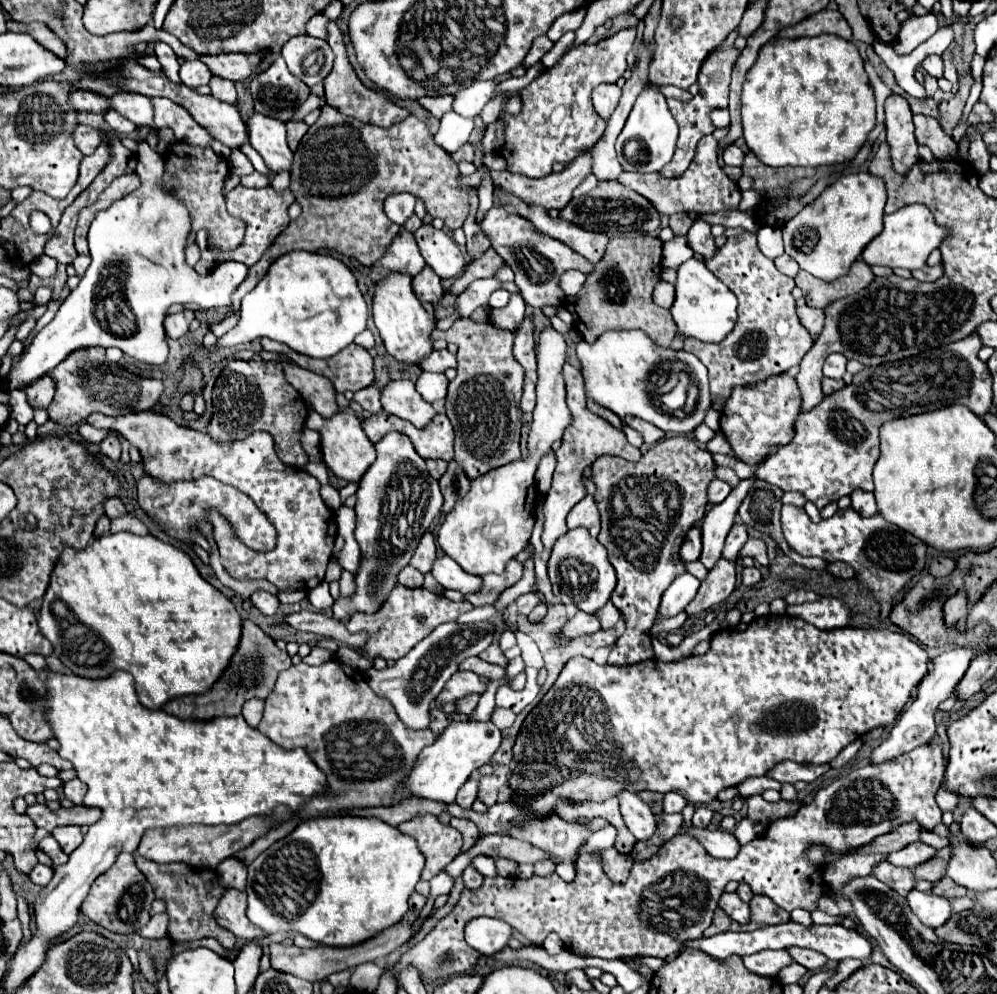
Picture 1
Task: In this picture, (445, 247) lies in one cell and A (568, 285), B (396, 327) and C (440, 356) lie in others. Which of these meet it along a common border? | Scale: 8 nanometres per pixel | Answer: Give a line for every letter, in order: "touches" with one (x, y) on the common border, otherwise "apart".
A: apart
B: apart
C: apart

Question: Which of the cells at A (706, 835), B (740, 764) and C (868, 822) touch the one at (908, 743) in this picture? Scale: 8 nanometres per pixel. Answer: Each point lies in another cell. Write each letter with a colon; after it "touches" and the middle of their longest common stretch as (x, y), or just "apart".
A: apart
B: touches (900, 712)
C: touches (899, 755)

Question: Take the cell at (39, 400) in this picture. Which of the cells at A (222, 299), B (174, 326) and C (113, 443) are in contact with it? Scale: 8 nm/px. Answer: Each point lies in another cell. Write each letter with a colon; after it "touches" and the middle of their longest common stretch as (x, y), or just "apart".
A: touches (37, 379)
B: apart
C: apart

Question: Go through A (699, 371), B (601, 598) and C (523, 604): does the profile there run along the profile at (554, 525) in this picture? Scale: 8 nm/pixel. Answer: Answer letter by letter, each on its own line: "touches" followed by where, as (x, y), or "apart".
A: touches (583, 381)
B: touches (558, 538)
C: apart

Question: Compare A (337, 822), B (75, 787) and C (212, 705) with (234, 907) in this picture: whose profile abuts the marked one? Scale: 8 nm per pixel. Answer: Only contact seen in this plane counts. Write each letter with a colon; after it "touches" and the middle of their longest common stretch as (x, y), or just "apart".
A: touches (248, 918)
B: apart
C: apart

